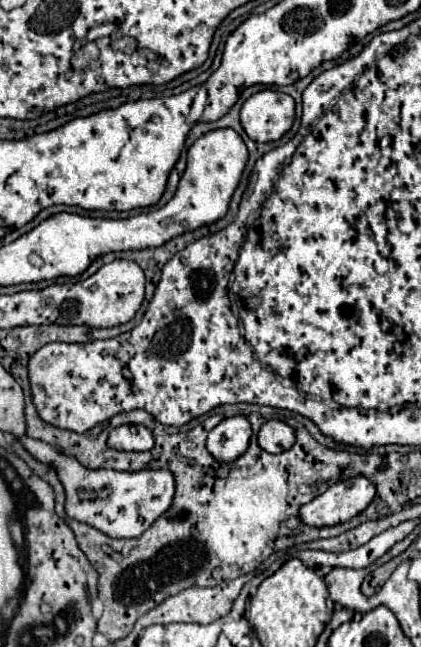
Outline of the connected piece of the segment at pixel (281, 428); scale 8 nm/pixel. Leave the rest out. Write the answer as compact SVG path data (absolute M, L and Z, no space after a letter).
M271 419L259 431L259 445L267 453L283 453L291 449L293 443L295 443L295 431L283 421Z

